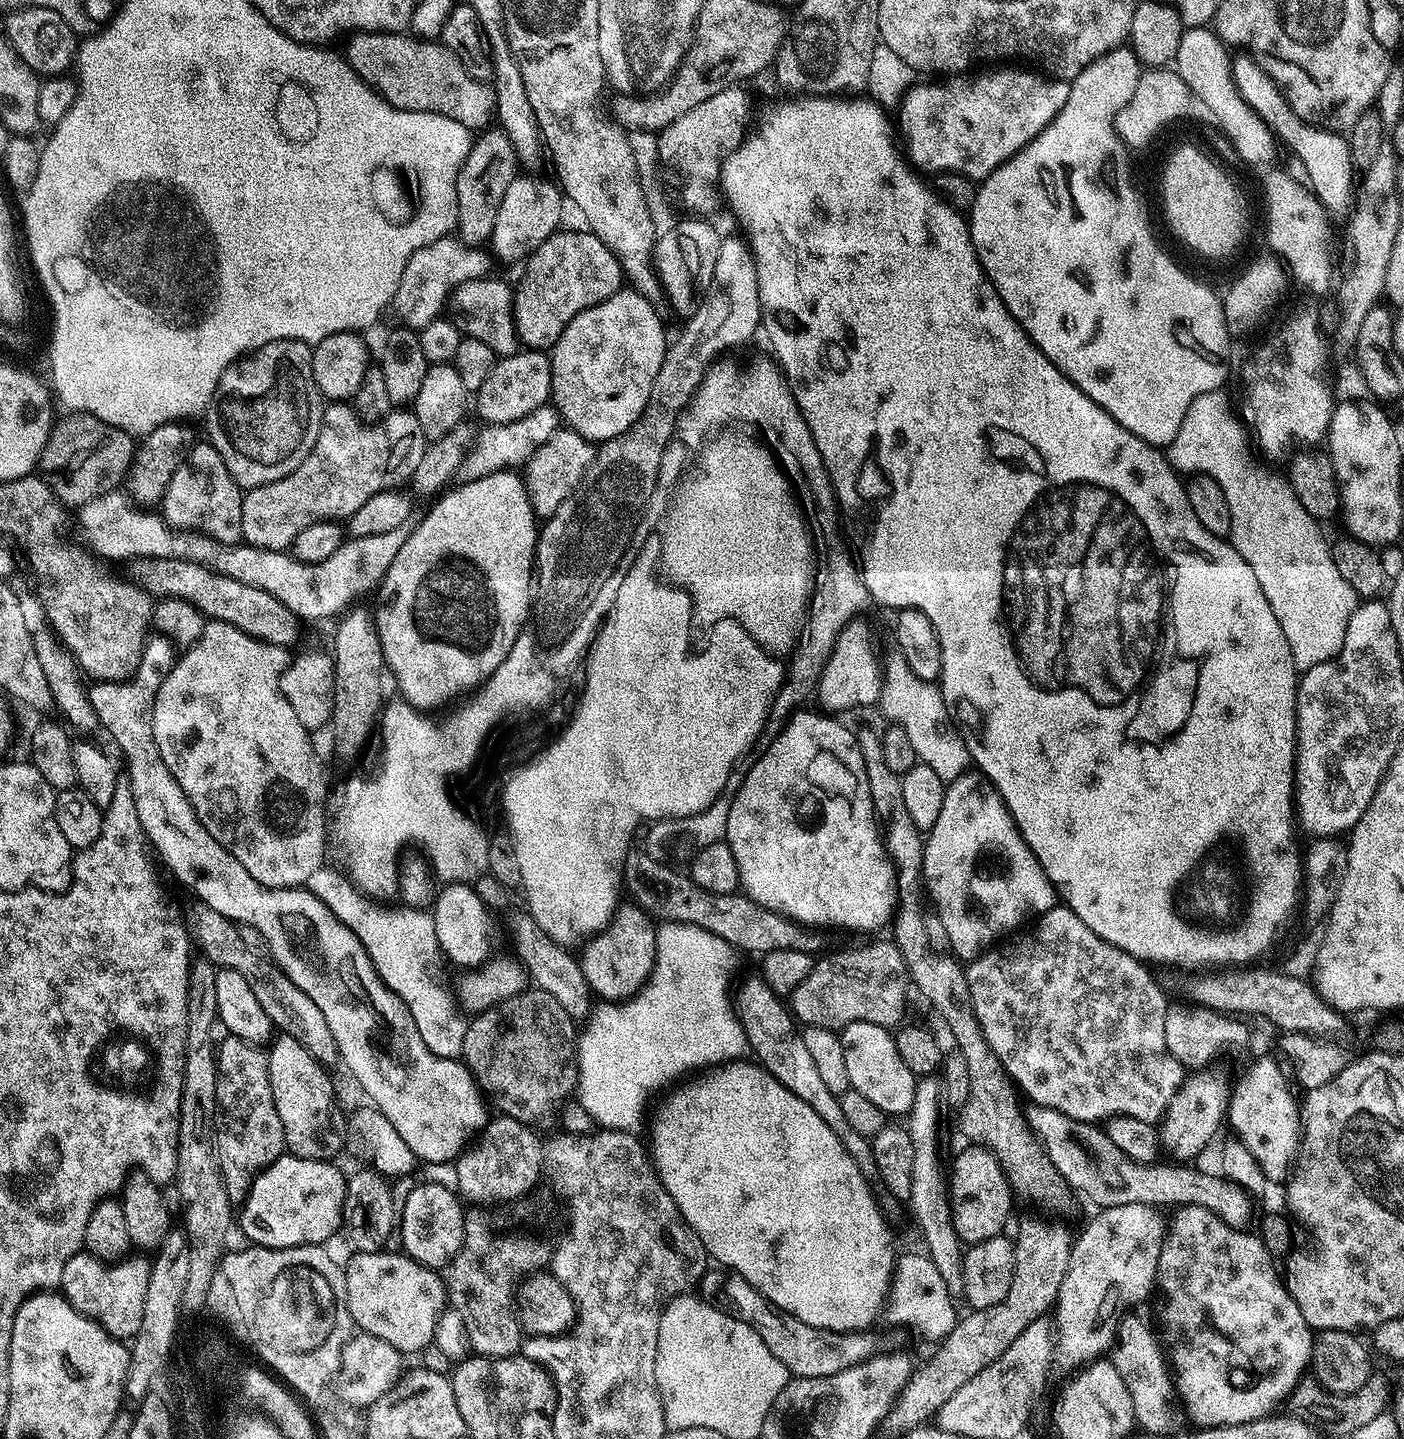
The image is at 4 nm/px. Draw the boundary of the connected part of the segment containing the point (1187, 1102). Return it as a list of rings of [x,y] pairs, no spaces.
[[[1192,1074],[1185,1079],[1183,1087],[1172,1099],[1158,1131],[1165,1149],[1172,1151],[1171,1159],[1176,1162],[1192,1162],[1199,1152],[1208,1148],[1208,1143],[1216,1136],[1220,1123],[1225,1123],[1228,1115],[1228,1097],[1230,1088],[1216,1076]]]

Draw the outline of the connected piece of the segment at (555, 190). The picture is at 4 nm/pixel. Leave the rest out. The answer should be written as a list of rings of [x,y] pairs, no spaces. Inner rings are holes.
[[[518,174],[514,182],[506,186],[502,206],[498,206],[498,218],[494,218],[494,230],[490,241],[493,253],[496,251],[504,260],[527,261],[532,251],[542,246],[542,242],[546,242],[546,238],[550,238],[550,234],[554,234],[561,227],[560,219],[564,216],[566,200],[561,189],[549,180],[535,180],[532,176]]]

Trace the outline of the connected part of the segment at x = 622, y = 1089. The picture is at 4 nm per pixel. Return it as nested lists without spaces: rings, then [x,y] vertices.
[[[661,923],[659,927],[657,927],[656,930],[656,961],[654,962],[654,966],[652,967],[652,973],[649,974],[648,980],[644,984],[643,988],[640,989],[639,992],[636,993],[636,995],[633,998],[630,998],[622,1003],[616,1003],[616,1002],[608,1002],[605,1003],[603,1006],[604,1008],[598,1009],[598,1007],[591,1013],[590,1019],[587,1021],[586,1026],[588,1026],[588,1030],[585,1032],[583,1031],[583,1034],[579,1037],[578,1040],[578,1081],[580,1080],[580,1096],[578,1096],[578,1103],[583,1106],[583,1108],[586,1110],[586,1114],[590,1114],[590,1118],[593,1122],[595,1122],[601,1129],[604,1130],[611,1130],[613,1132],[626,1132],[629,1134],[635,1133],[637,1130],[636,1127],[639,1126],[640,1123],[644,1120],[644,1111],[648,1108],[648,1099],[651,1098],[652,1095],[655,1094],[656,1091],[659,1090],[659,1088],[664,1088],[667,1086],[668,1083],[671,1082],[671,1080],[676,1080],[679,1078],[680,1075],[683,1074],[683,1072],[692,1072],[695,1070],[695,1068],[708,1068],[711,1069],[713,1066],[724,1066],[727,1065],[729,1062],[736,1062],[741,1059],[743,1052],[747,1053],[749,1051],[748,1046],[748,1039],[746,1038],[746,1034],[742,1030],[742,1026],[738,1022],[736,1018],[736,1011],[734,1009],[734,1000],[733,997],[730,995],[730,988],[728,992],[728,974],[732,970],[732,956],[734,956],[734,950],[731,946],[727,944],[726,941],[724,941],[722,938],[718,938],[714,934],[710,934],[706,930],[702,930],[701,928],[698,928],[696,926],[690,926],[689,924],[666,924]]]

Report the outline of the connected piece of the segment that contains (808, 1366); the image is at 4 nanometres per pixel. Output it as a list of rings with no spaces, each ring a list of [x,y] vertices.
[[[720,1268],[705,1271],[698,1282],[700,1298],[716,1308],[723,1309],[736,1321],[749,1325],[770,1349],[770,1354],[786,1366],[789,1375],[802,1377],[830,1377],[865,1359],[864,1339],[857,1333],[824,1331],[808,1326],[801,1319],[786,1314],[774,1306],[760,1291],[754,1290],[745,1279],[733,1272],[726,1273]]]

